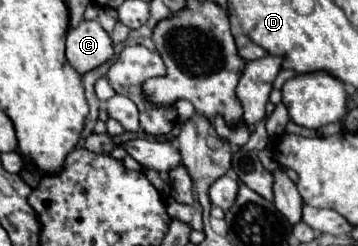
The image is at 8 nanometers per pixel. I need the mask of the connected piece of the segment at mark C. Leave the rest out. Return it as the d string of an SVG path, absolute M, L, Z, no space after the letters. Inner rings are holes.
M84 20L66 36L66 58L80 74L104 64L112 54L112 38L98 20Z

